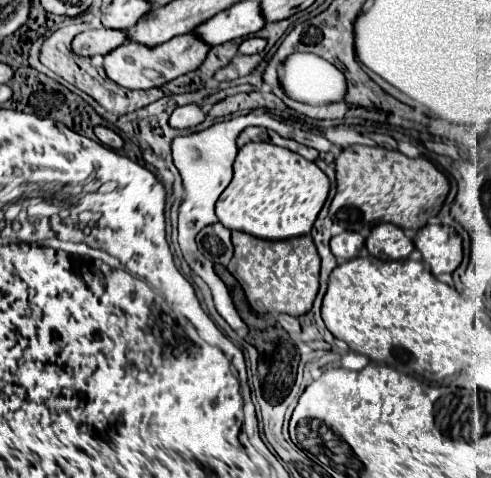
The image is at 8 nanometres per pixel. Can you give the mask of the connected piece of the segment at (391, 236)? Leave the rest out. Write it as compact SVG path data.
M380 224L366 238L366 250L380 260L402 260L410 256L414 244L398 226Z

